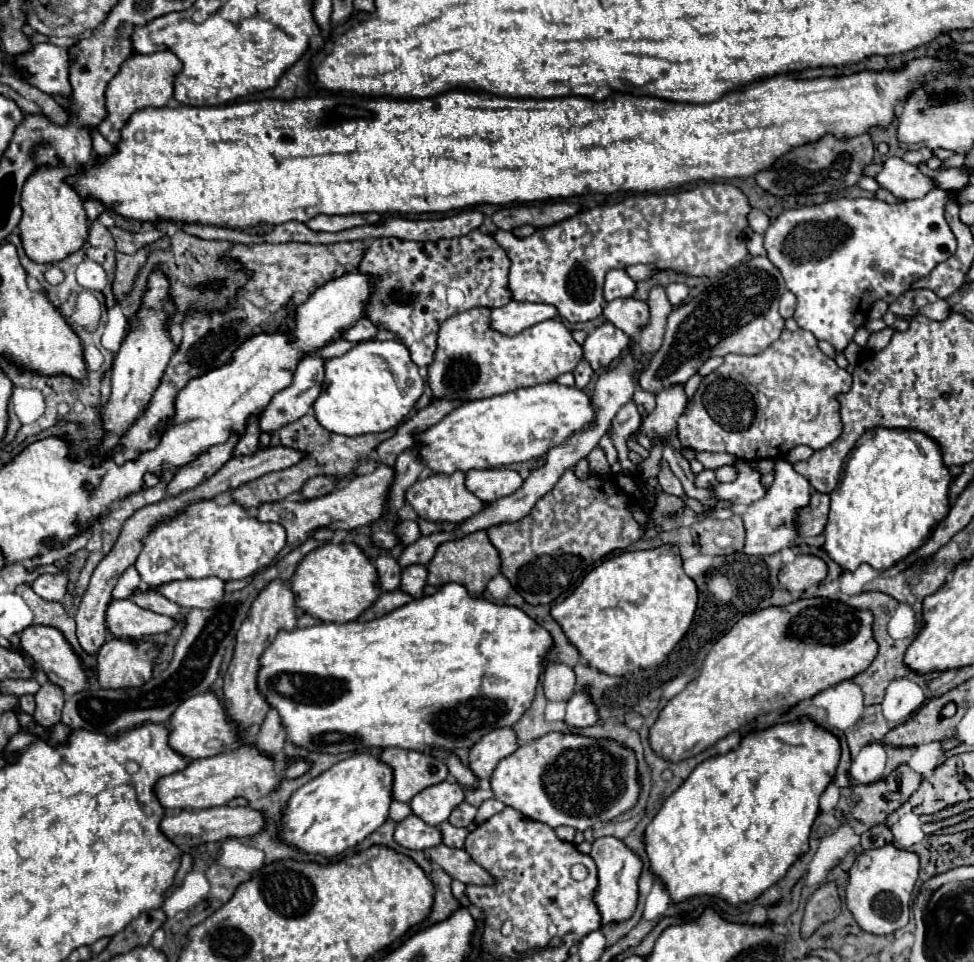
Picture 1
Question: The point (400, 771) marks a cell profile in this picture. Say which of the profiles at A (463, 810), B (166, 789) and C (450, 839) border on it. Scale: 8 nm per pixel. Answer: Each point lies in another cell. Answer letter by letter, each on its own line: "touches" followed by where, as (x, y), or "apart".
A: apart
B: apart
C: apart

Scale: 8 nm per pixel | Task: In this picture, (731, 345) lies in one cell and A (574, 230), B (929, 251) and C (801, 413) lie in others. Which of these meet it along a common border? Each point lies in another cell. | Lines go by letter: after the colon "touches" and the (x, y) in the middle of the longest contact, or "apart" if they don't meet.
A: touches (730, 268)
B: touches (778, 269)
C: touches (757, 353)

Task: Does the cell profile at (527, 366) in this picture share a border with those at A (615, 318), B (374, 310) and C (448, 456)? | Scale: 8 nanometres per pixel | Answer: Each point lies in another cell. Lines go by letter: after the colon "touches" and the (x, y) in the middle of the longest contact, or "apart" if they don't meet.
A: apart
B: touches (444, 322)
C: touches (509, 391)

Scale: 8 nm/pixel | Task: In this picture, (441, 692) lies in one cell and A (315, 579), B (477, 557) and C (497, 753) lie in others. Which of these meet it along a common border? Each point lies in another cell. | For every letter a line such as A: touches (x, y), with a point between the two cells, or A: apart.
A: touches (338, 623)
B: touches (462, 585)
C: touches (488, 733)

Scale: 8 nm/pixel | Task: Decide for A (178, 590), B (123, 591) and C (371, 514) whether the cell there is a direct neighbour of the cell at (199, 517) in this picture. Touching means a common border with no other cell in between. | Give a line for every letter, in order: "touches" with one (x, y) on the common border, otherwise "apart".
A: touches (191, 578)
B: touches (138, 575)
C: touches (272, 521)

